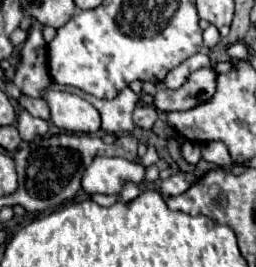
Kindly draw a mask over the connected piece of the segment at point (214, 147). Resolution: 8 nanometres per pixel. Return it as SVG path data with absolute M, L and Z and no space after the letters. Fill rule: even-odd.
M205 142L201 144L201 152L203 152L203 158L207 162L213 162L217 166L231 166L233 160L229 156L229 152L225 150L225 144L223 142Z

